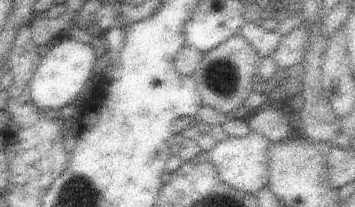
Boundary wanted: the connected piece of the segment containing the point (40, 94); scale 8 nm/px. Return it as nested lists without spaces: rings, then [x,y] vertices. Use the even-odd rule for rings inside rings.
[[[63,35],[55,44],[50,46],[48,52],[39,59],[29,85],[29,98],[36,109],[48,111],[68,111],[68,106],[76,102],[76,96],[82,90],[90,88],[92,80],[100,66],[101,60],[93,52],[90,44],[82,44]]]

